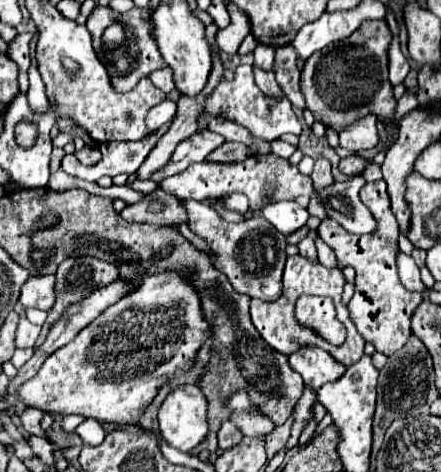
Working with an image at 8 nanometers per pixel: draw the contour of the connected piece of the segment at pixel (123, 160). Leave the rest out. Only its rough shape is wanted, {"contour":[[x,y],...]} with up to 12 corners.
{"contour":[[160,127],[140,141],[102,143],[102,159],[92,167],[74,155],[61,168],[96,183],[104,175],[132,175],[164,135]]}

